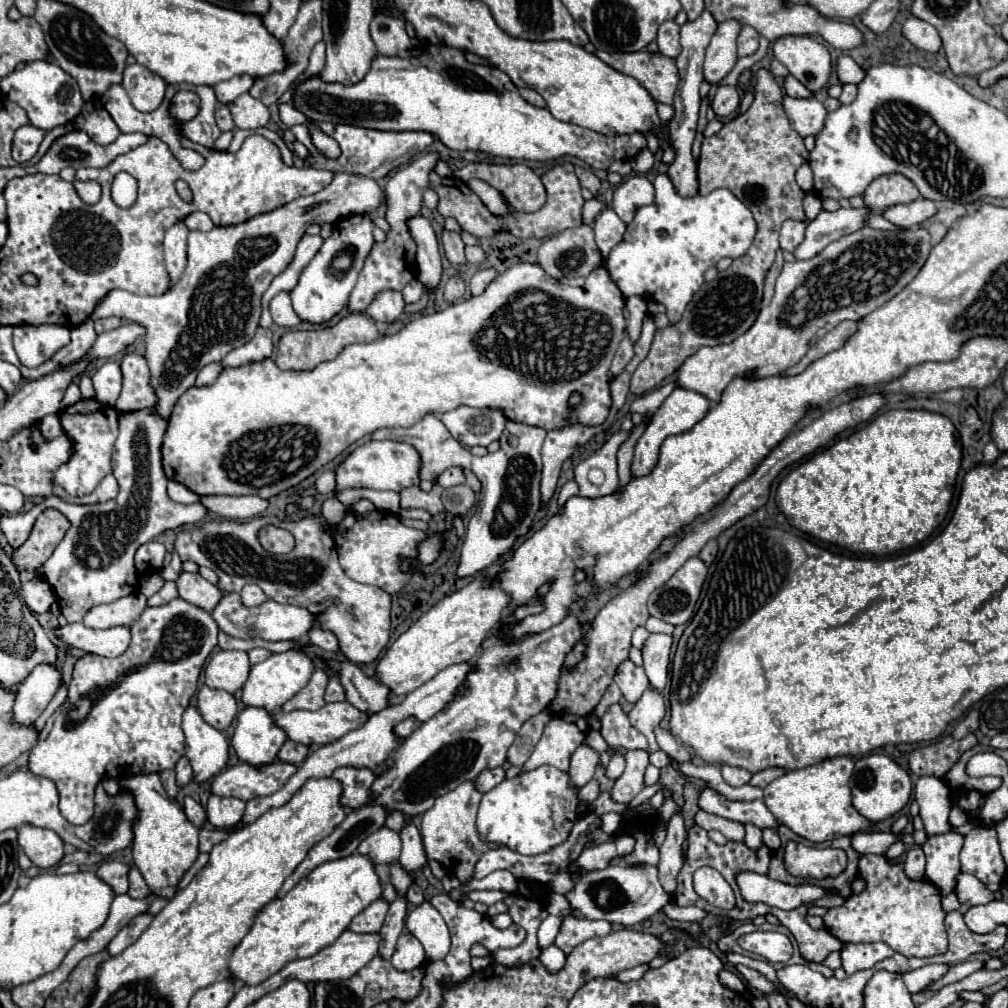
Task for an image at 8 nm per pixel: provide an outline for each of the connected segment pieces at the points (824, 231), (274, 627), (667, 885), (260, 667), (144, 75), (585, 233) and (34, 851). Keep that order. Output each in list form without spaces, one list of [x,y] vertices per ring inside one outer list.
[[[820,209],[816,219],[812,219],[806,225],[806,237],[804,241],[794,249],[796,259],[812,259],[818,255],[826,245],[840,239],[842,235],[854,233],[864,227],[864,215],[868,211],[862,209],[838,209],[838,211],[826,211]]]
[[[238,593],[224,595],[222,601],[216,605],[216,609],[212,611],[212,617],[214,617],[216,625],[220,627],[220,631],[224,631],[230,637],[238,637],[238,639],[258,637],[264,641],[296,641],[296,639],[304,639],[306,633],[316,625],[312,613],[304,607],[282,605],[282,603],[276,603],[272,599],[264,601],[258,607],[246,607],[240,601]]]
[[[676,813],[668,821],[668,833],[666,841],[660,847],[660,863],[658,863],[658,879],[666,893],[674,893],[676,889],[676,877],[682,867],[682,843],[684,843],[686,831],[684,831],[684,819],[680,813]]]
[[[294,649],[294,651],[284,651],[284,653],[272,653],[266,661],[254,665],[250,669],[250,677],[242,687],[242,701],[246,705],[252,707],[264,707],[268,711],[280,709],[290,697],[294,697],[308,681],[310,675],[314,671],[314,663],[310,659],[308,653],[304,653],[302,649]]]
[[[136,63],[136,65],[126,67],[122,87],[126,89],[132,105],[138,111],[146,113],[146,111],[154,111],[162,103],[166,83],[160,75]]]
[[[580,225],[580,227],[574,227],[574,229],[566,229],[550,239],[546,239],[542,243],[542,247],[538,249],[538,263],[540,267],[554,279],[558,279],[560,283],[564,285],[570,285],[570,287],[582,287],[586,277],[604,265],[604,259],[594,243],[594,231],[590,225]]]
[[[22,825],[18,829],[18,843],[28,859],[42,869],[54,867],[64,857],[64,841],[50,829]]]

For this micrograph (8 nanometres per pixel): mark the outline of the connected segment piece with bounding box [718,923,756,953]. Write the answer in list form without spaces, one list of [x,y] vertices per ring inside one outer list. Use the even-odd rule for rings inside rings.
[[[744,923],[744,925],[736,927],[734,931],[730,931],[728,935],[724,935],[724,937],[718,941],[718,947],[720,947],[720,951],[722,951],[722,953],[724,953],[724,951],[736,951],[736,953],[742,953],[740,945],[736,943],[736,939],[738,939],[740,935],[744,935],[744,933],[750,933],[750,931],[754,931],[754,929],[756,929],[756,925],[752,925],[752,923]]]

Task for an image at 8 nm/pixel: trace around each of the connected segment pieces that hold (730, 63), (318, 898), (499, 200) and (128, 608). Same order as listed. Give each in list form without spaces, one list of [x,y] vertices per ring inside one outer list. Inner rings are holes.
[[[736,19],[722,21],[712,35],[712,41],[706,49],[706,61],[704,61],[704,79],[708,83],[722,81],[734,67],[738,55],[736,55],[736,39],[742,25]]]
[[[350,855],[336,861],[318,865],[284,897],[266,903],[254,917],[254,925],[246,937],[226,955],[226,967],[218,973],[216,982],[232,977],[246,985],[258,985],[280,971],[286,963],[302,957],[316,955],[322,947],[334,943],[352,917],[364,911],[372,901],[382,895],[374,865],[364,855]]]
[[[470,179],[470,181],[468,181],[468,187],[482,199],[482,203],[484,203],[494,215],[506,217],[506,215],[510,213],[510,209],[508,209],[506,203],[504,203],[504,197],[502,197],[494,187],[490,187],[488,183],[484,183],[484,181],[480,181],[480,179]]]
[[[134,593],[134,595],[122,597],[114,603],[106,603],[106,605],[98,605],[98,607],[90,609],[82,623],[92,629],[132,625],[144,609],[146,609],[146,597],[142,593]]]

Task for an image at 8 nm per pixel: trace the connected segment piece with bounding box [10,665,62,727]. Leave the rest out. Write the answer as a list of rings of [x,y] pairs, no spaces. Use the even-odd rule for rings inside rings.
[[[38,665],[24,683],[16,687],[16,699],[12,707],[12,723],[26,727],[38,719],[44,707],[58,691],[62,679],[60,669],[54,665]]]

